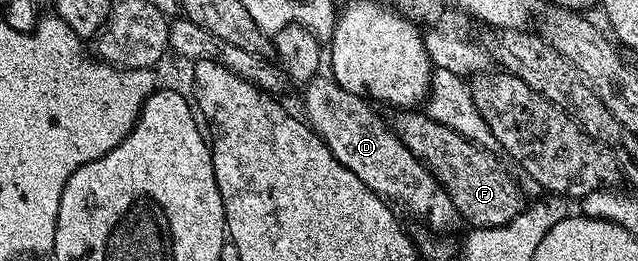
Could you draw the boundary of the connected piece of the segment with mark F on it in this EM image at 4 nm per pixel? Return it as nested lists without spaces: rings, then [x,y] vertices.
[[[402,109],[392,119],[394,132],[422,160],[452,197],[459,218],[471,228],[498,228],[514,220],[525,208],[522,193],[511,175],[485,146],[477,145],[452,128],[432,120],[425,112]]]

